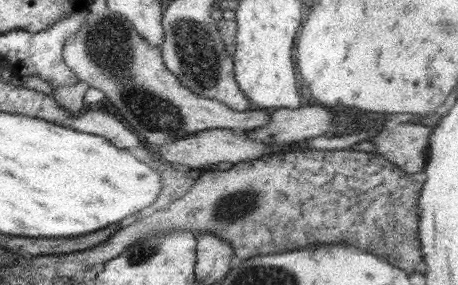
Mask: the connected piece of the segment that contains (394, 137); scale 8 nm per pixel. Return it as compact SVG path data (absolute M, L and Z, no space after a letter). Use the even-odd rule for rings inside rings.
M397 124L383 127L371 140L376 153L399 165L413 176L421 176L427 164L431 129L423 124Z

